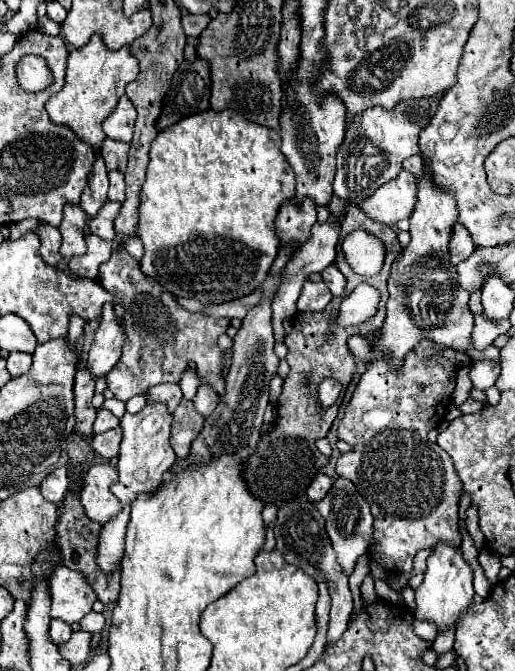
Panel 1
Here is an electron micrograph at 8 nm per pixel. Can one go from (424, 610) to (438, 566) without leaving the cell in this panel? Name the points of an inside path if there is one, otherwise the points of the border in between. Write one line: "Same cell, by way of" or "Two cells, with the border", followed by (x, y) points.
Same cell, by way of (434, 588)

